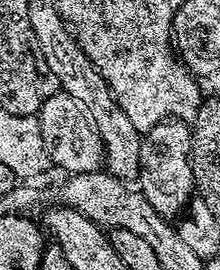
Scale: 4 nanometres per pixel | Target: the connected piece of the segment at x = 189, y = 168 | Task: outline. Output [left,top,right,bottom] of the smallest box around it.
[137,119,196,221]

